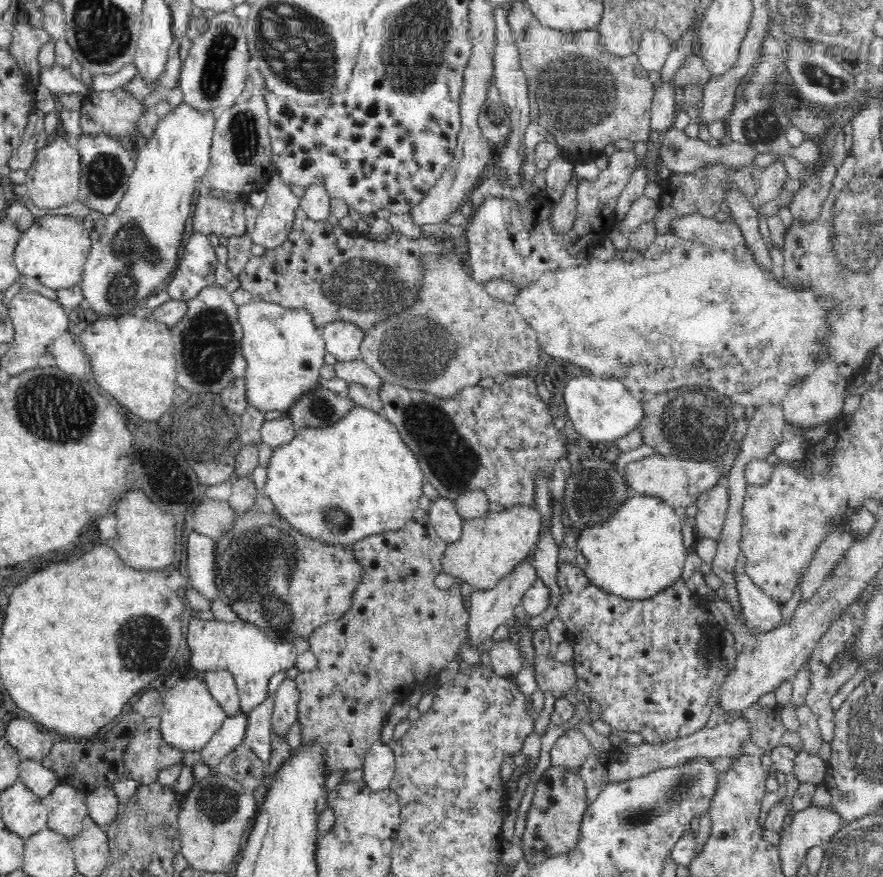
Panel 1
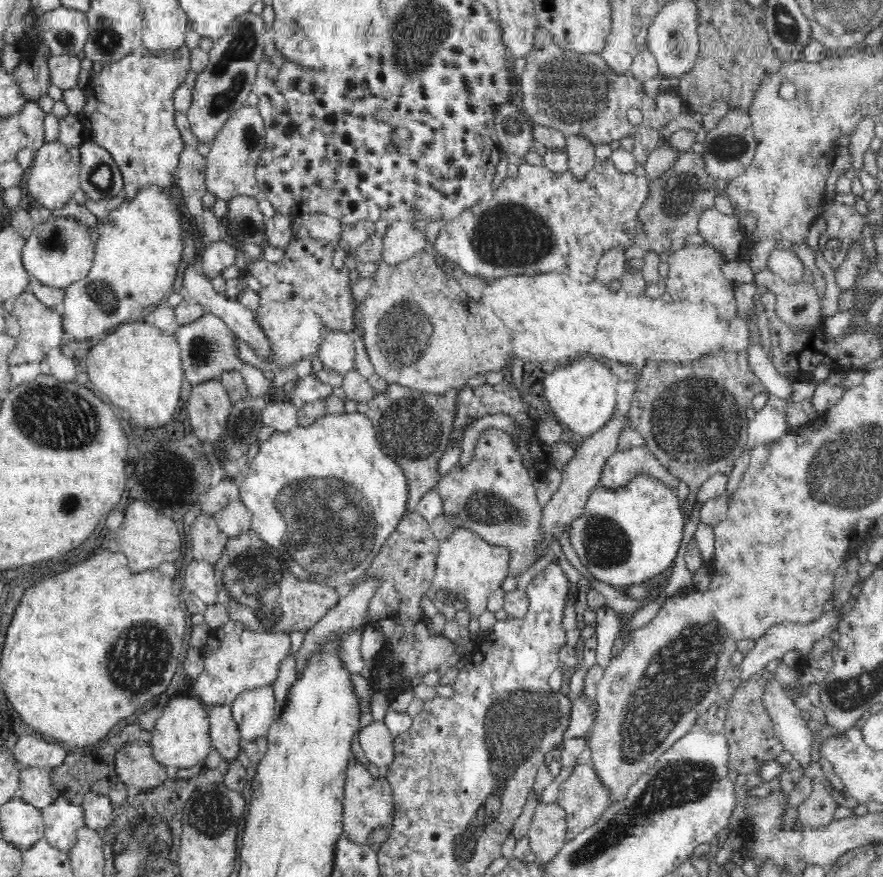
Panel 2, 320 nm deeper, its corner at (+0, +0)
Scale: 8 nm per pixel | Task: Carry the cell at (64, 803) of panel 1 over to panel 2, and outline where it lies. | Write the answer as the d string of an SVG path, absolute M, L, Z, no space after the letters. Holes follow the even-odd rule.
M60 795L54 803L41 808L41 813L48 842L68 853L77 841L77 830L86 826L83 807Z

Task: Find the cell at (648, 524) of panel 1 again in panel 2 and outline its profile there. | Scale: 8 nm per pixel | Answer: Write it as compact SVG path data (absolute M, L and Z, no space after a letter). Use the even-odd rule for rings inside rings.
M638 476L626 486L617 489L608 489L602 484L596 486L590 493L582 516L571 522L569 538L582 564L594 578L620 588L642 584L672 568L682 544L684 524L686 520L676 495L658 480Z

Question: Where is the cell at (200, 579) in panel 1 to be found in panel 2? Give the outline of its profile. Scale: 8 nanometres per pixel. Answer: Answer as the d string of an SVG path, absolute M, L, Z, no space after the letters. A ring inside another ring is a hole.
M192 560L184 570L184 584L206 605L213 605L218 601L215 565L212 563Z

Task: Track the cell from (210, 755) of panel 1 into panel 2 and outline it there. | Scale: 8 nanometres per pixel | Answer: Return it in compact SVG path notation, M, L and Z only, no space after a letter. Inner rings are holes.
M273 687L256 688L244 691L230 705L242 741L267 736L278 720L274 700Z

